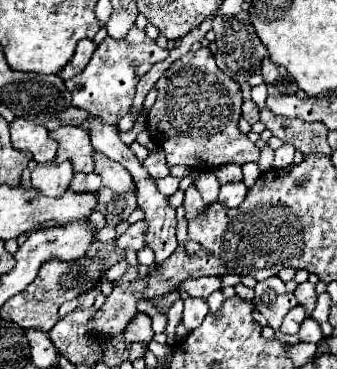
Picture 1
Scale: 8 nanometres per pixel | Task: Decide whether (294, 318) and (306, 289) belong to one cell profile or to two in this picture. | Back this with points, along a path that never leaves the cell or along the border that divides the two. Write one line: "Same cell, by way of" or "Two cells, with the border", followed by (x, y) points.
Two cells, with the border (297, 305), (302, 306), (302, 308), (305, 308), (305, 313), (307, 317)

